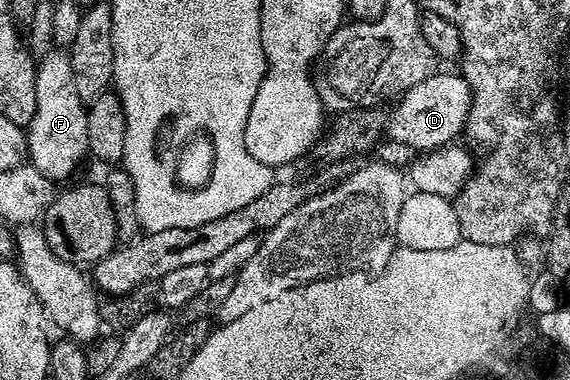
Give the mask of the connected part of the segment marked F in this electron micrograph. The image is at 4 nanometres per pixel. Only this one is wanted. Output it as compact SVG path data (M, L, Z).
M55 49L37 64L34 72L36 77L36 113L28 124L26 146L28 159L32 166L44 178L53 181L66 179L82 163L82 158L87 158L90 146L88 145L88 117L86 116L87 104L80 97L76 85L76 73L72 73L72 61L65 50Z

